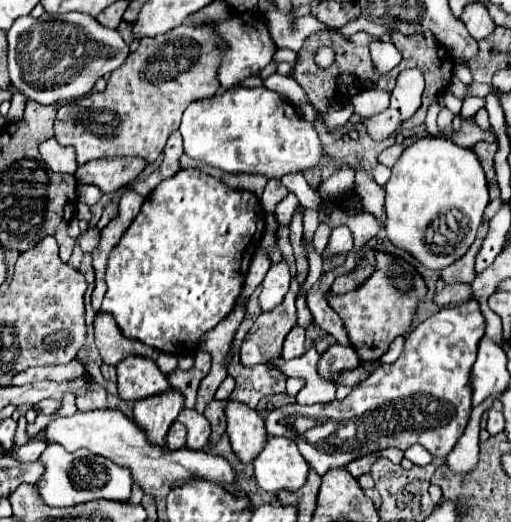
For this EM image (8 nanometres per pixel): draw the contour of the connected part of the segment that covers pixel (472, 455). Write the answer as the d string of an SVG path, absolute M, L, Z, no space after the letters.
M488 397L482 404L476 406L472 410L470 422L464 430L464 434L460 436L460 440L456 442L454 452L450 452L446 456L446 464L450 466L452 472L464 474L474 470L476 462L478 462L478 432L480 432L480 424L482 414L489 410L495 401L495 397Z

